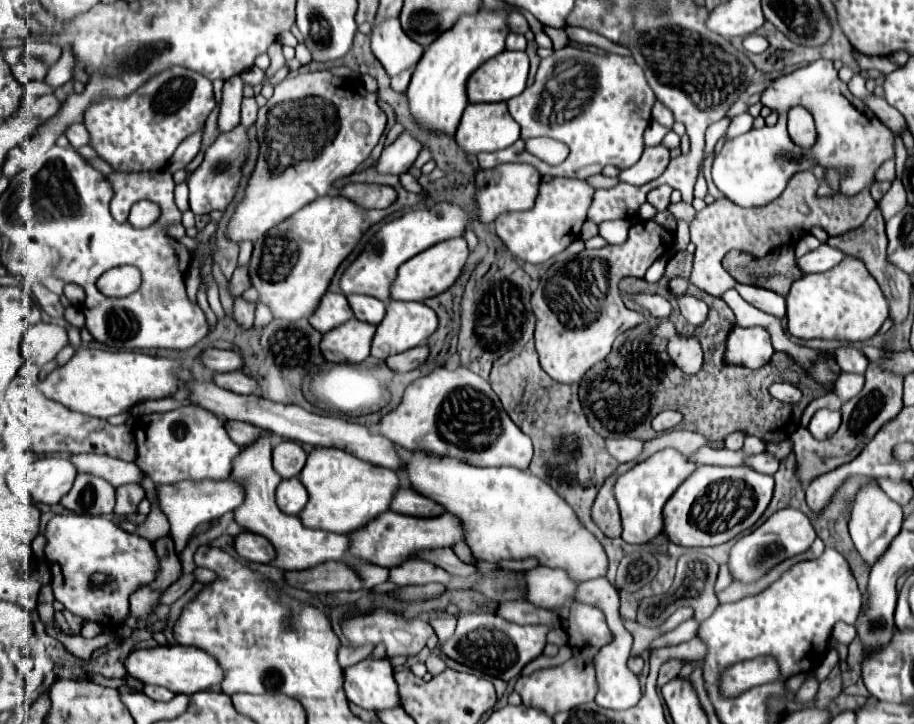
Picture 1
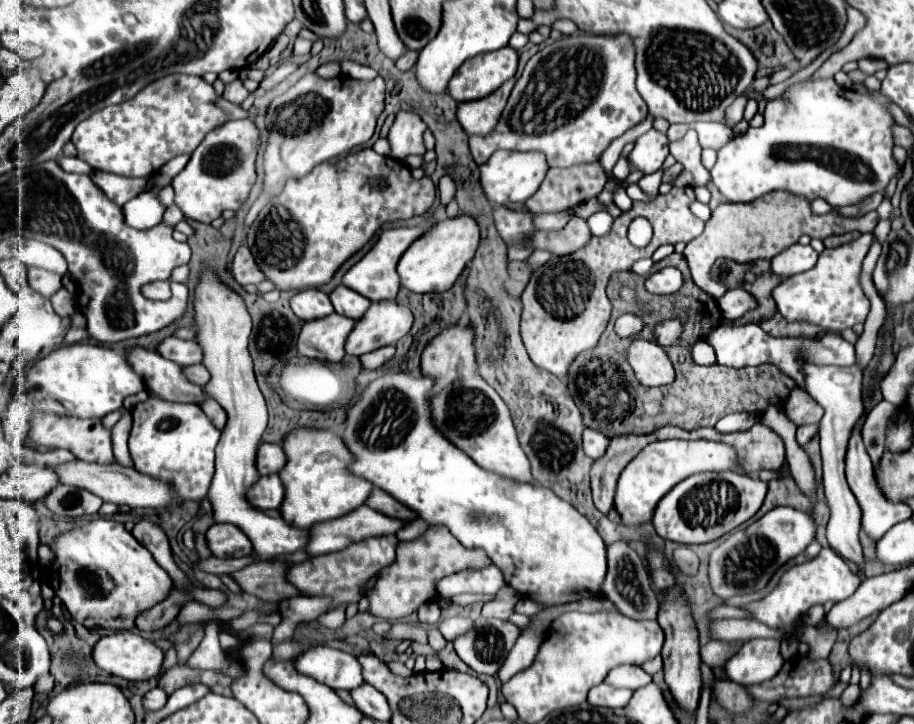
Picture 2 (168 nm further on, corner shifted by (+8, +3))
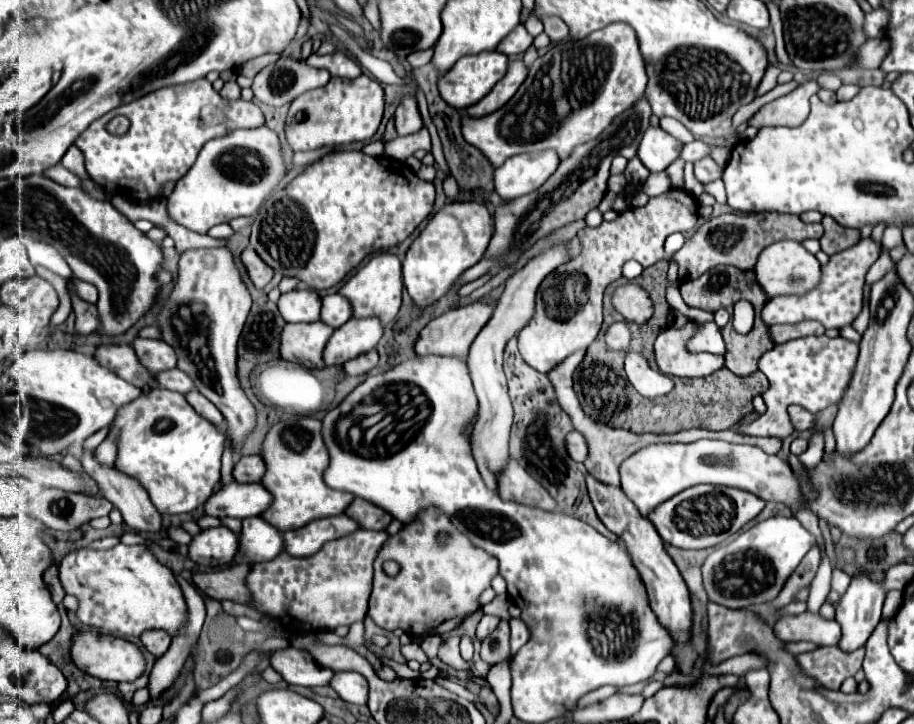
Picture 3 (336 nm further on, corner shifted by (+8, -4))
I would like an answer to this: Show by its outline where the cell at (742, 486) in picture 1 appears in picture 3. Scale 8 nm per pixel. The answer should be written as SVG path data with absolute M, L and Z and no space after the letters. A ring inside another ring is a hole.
M696 485L696 487L688 487L680 495L674 495L672 499L668 499L668 503L656 507L656 511L648 515L648 519L654 523L662 541L672 547L708 549L726 541L736 531L740 531L742 525L752 521L764 509L764 505L766 505L764 499L736 487Z

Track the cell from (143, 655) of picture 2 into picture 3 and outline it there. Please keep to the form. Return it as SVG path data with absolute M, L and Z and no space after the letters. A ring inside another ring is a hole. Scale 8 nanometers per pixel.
M78 633L74 637L74 643L72 643L72 659L74 663L86 671L88 675L92 677L98 677L102 681L116 681L116 683L122 683L122 681L136 681L144 671L146 671L146 659L142 655L142 651L122 639L122 637L114 637L114 635L100 635L100 633Z

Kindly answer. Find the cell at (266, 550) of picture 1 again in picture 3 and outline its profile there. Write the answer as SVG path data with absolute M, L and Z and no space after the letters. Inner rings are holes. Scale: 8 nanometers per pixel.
M224 525L204 529L190 543L190 559L206 567L232 565L236 551L238 551L238 537Z

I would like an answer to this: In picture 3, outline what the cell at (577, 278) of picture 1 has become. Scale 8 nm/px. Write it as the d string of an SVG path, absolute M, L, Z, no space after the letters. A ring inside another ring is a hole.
M672 189L660 197L652 197L646 207L632 207L618 215L616 221L602 221L598 227L582 229L578 235L582 239L582 253L572 259L570 263L560 265L554 269L538 287L536 293L536 307L534 317L528 321L528 325L518 333L518 349L524 361L534 367L540 373L552 371L556 365L560 365L568 355L576 351L586 351L588 345L598 337L602 327L602 293L604 289L616 281L622 275L622 265L630 259L636 259L642 263L642 267L650 267L656 261L664 259L664 239L670 233L676 231L692 231L698 225L698 203L694 195L686 195L684 191ZM576 297L588 297L586 303L578 303ZM578 309L578 311L576 311Z

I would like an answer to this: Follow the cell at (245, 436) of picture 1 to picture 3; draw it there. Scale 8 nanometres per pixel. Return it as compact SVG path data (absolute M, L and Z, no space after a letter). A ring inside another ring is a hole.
M190 391L188 395L186 395L186 401L204 417L204 419L208 419L212 425L222 425L222 421L224 421L224 417L222 417L222 413L216 409L216 405L214 403L210 403L206 397L202 397L198 391Z

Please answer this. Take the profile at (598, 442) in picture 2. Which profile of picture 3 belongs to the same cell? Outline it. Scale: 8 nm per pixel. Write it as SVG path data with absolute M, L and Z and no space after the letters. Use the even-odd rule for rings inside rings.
M578 431L568 433L568 453L570 453L570 457L574 461L580 461L580 463L586 461L586 457L588 457L588 443L586 443L582 433L578 433Z

